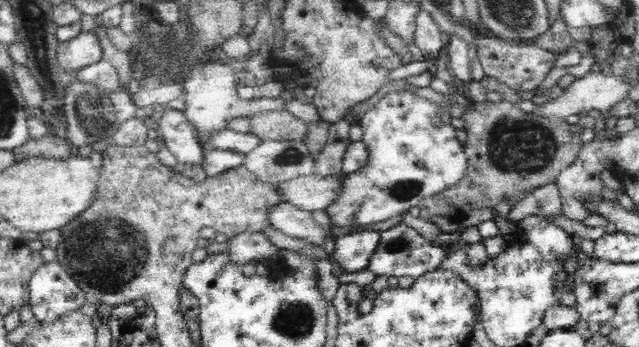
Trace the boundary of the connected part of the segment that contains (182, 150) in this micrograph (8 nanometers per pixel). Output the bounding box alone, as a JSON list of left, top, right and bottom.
[156,109,201,167]

